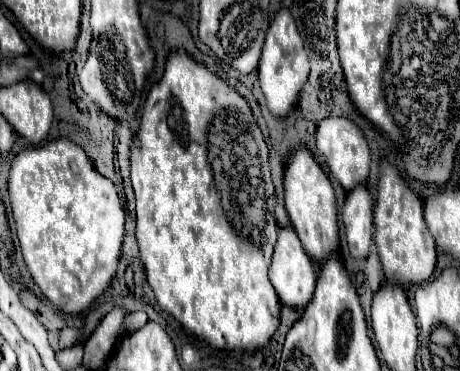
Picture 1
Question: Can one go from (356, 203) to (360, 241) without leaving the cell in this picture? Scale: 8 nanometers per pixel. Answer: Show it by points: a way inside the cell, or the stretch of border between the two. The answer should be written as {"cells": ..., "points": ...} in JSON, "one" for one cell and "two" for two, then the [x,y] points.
{"cells":"one","points":[[362,210]]}

